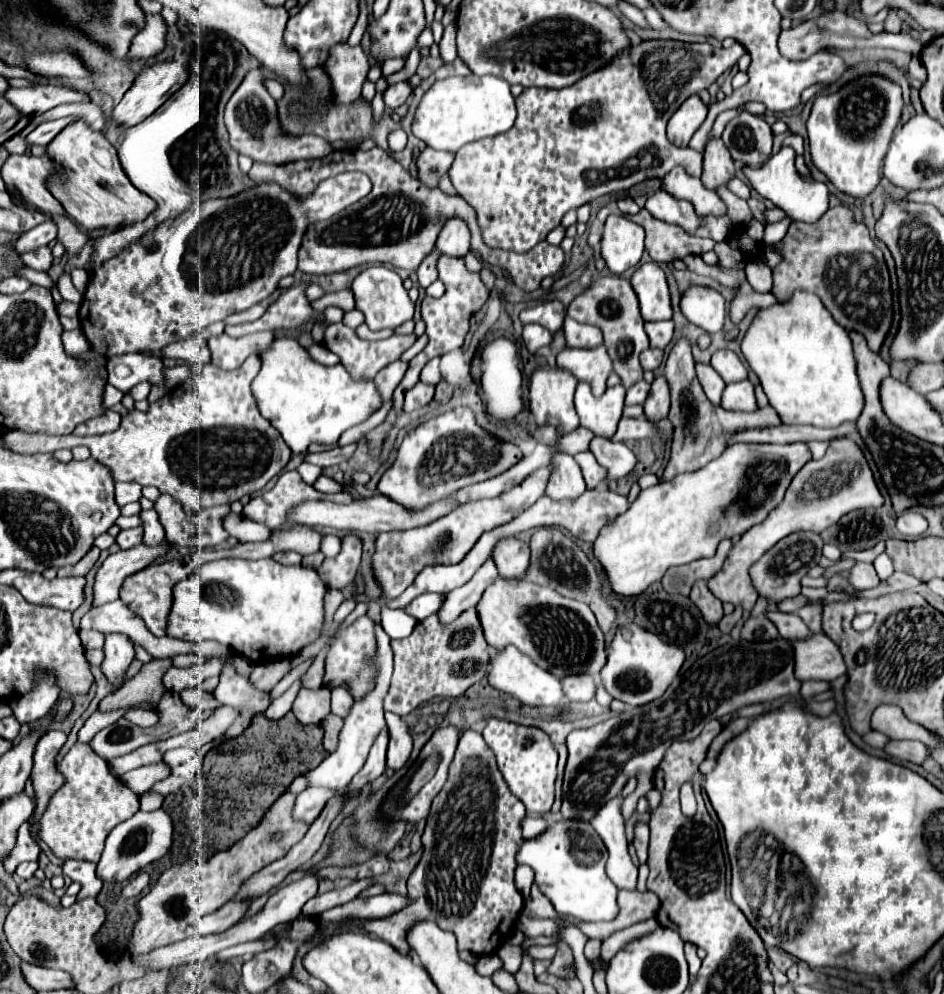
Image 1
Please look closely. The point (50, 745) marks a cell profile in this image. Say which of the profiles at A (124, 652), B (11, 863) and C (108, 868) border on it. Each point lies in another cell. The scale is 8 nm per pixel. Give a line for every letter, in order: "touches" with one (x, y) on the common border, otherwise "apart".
A: apart
B: touches (31, 834)
C: apart

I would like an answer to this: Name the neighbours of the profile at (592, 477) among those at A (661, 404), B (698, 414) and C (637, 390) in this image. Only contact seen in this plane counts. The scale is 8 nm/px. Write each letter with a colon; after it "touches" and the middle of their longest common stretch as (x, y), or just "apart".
A: apart
B: apart
C: apart

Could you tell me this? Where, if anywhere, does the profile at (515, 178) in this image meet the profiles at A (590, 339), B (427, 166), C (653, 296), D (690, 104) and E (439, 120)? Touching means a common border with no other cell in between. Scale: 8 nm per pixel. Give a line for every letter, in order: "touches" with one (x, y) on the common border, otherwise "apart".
A: apart
B: touches (452, 162)
C: apart
D: touches (671, 116)
E: touches (496, 134)

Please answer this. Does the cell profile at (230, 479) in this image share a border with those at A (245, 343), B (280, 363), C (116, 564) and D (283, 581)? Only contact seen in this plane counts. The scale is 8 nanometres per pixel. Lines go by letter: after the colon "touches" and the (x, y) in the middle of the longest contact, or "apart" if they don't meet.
A: touches (238, 366)
B: touches (261, 413)
C: apart
D: apart

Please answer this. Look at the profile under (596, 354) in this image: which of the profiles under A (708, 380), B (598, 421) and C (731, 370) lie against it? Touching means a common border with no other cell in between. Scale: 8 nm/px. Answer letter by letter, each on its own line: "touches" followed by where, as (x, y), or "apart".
A: apart
B: touches (591, 388)
C: apart

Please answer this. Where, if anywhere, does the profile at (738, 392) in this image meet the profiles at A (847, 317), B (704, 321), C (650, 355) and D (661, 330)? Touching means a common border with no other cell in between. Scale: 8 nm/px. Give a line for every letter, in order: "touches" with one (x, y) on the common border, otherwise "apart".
A: apart
B: apart
C: apart
D: apart

